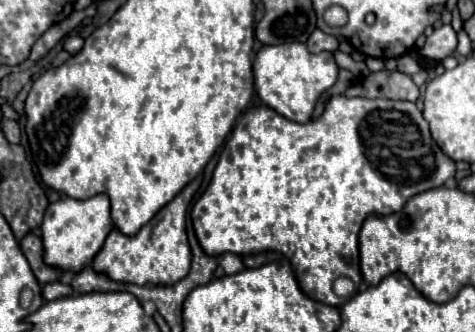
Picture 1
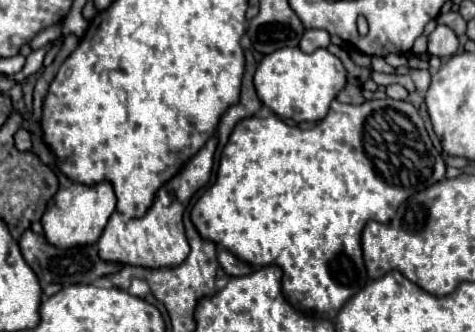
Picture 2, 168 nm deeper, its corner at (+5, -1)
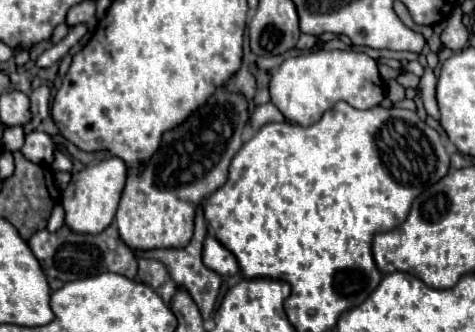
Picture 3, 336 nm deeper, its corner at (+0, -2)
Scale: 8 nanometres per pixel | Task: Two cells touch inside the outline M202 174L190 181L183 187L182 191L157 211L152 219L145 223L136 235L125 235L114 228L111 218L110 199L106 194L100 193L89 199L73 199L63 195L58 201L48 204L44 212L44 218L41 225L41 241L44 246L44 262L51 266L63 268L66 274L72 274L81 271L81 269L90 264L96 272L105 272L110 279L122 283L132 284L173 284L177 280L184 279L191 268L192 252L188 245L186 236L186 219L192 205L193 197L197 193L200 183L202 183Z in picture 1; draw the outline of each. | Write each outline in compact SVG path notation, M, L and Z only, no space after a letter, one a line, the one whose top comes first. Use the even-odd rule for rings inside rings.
M202 174L190 181L182 191L157 211L152 219L145 223L136 235L125 235L119 228L112 228L104 245L93 257L90 266L96 272L105 272L110 279L122 283L132 284L173 284L184 279L191 268L192 252L186 236L186 219L192 205L193 197L197 193Z
M100 193L83 200L63 195L58 201L48 204L44 212L41 225L44 262L63 268L66 274L79 272L92 262L112 228L114 224L111 218L111 204L106 194Z

